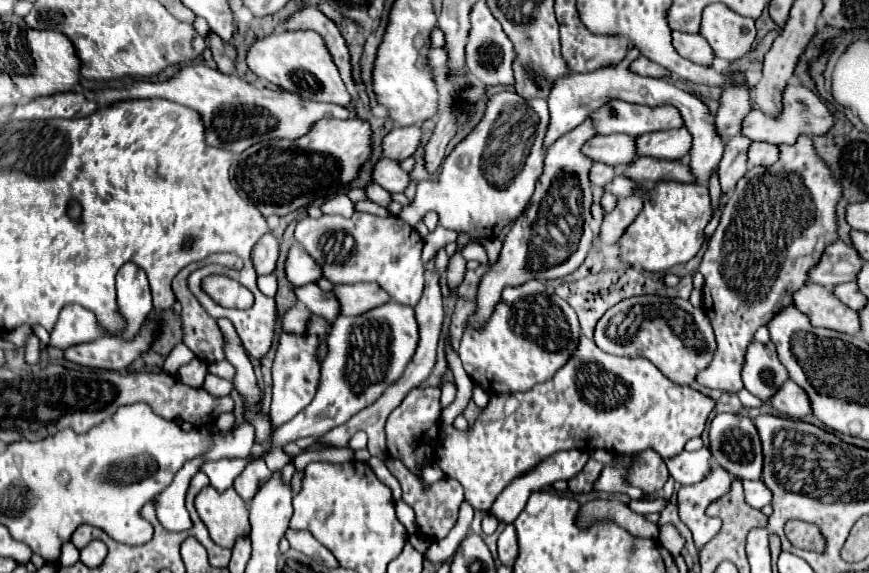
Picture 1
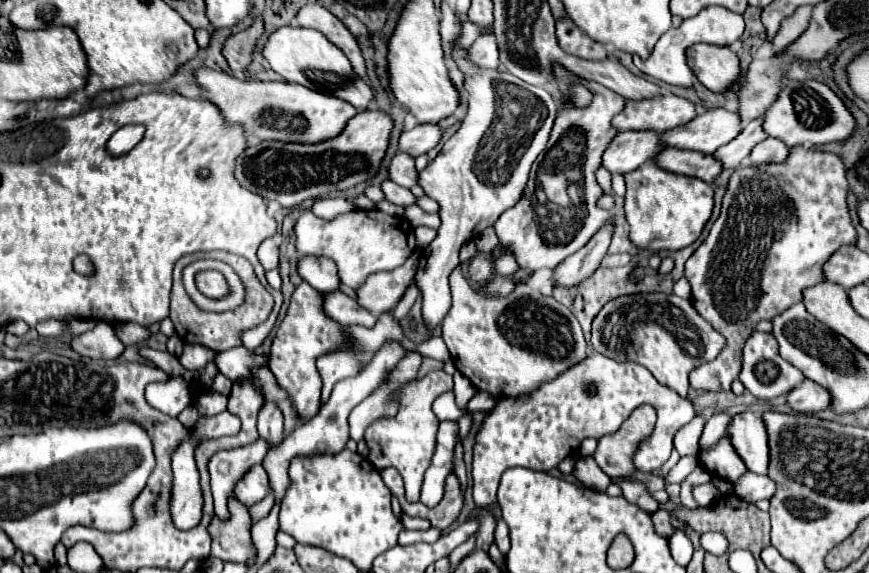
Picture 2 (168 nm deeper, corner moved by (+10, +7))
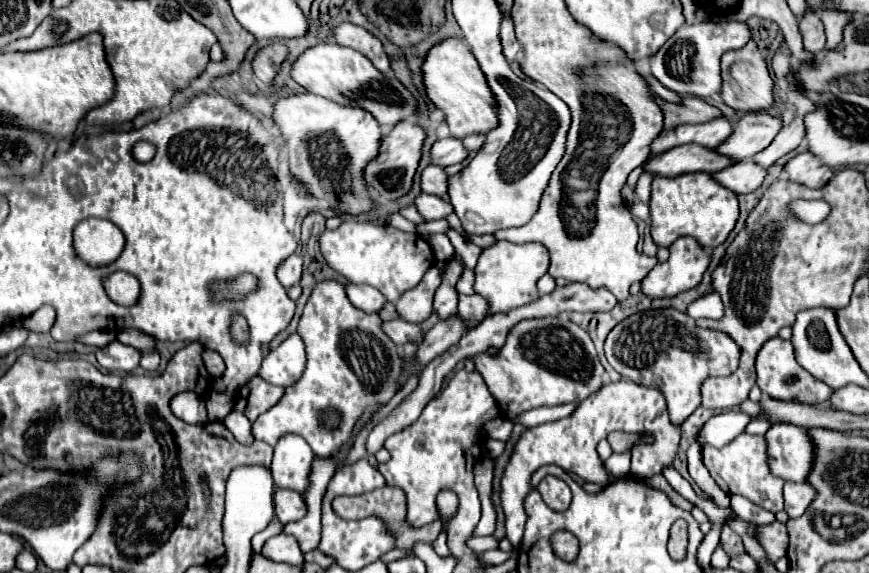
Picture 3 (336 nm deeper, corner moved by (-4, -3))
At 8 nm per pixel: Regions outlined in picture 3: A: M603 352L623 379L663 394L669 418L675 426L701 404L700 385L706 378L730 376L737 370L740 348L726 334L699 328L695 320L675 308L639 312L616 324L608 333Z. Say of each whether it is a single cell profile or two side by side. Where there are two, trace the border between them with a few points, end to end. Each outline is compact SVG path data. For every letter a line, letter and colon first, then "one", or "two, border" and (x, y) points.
A: one

